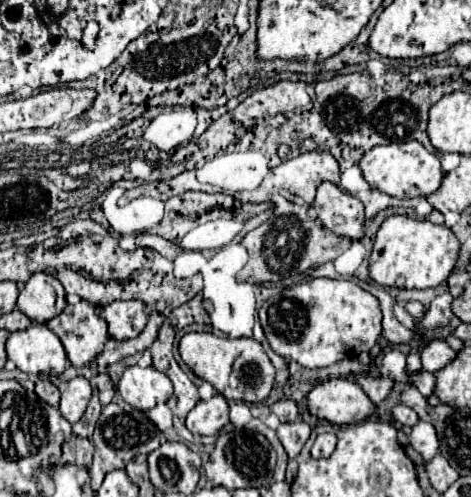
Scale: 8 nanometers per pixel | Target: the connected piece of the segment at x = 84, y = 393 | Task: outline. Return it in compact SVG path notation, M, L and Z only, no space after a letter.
M74 377L68 381L66 391L62 391L62 399L60 399L60 413L66 421L76 423L82 413L86 411L86 405L90 401L92 389L86 377Z

